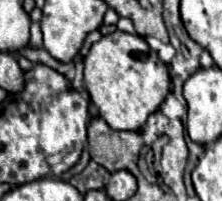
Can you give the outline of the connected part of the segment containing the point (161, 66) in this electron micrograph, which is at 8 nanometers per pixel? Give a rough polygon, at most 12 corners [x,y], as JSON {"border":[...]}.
{"border":[[115,30],[83,84],[113,130],[139,130],[169,94],[145,38]]}

